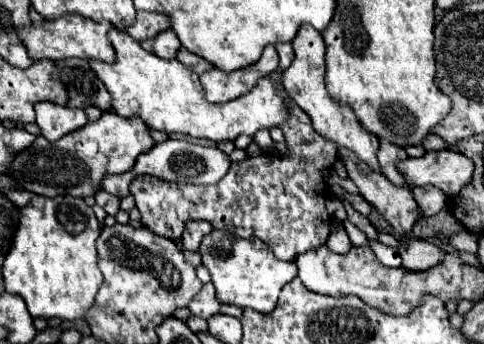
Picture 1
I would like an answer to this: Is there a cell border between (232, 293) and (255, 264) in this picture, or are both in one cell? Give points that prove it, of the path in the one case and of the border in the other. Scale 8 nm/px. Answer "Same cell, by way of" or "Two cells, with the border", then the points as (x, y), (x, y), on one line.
Same cell, by way of (236, 273)

